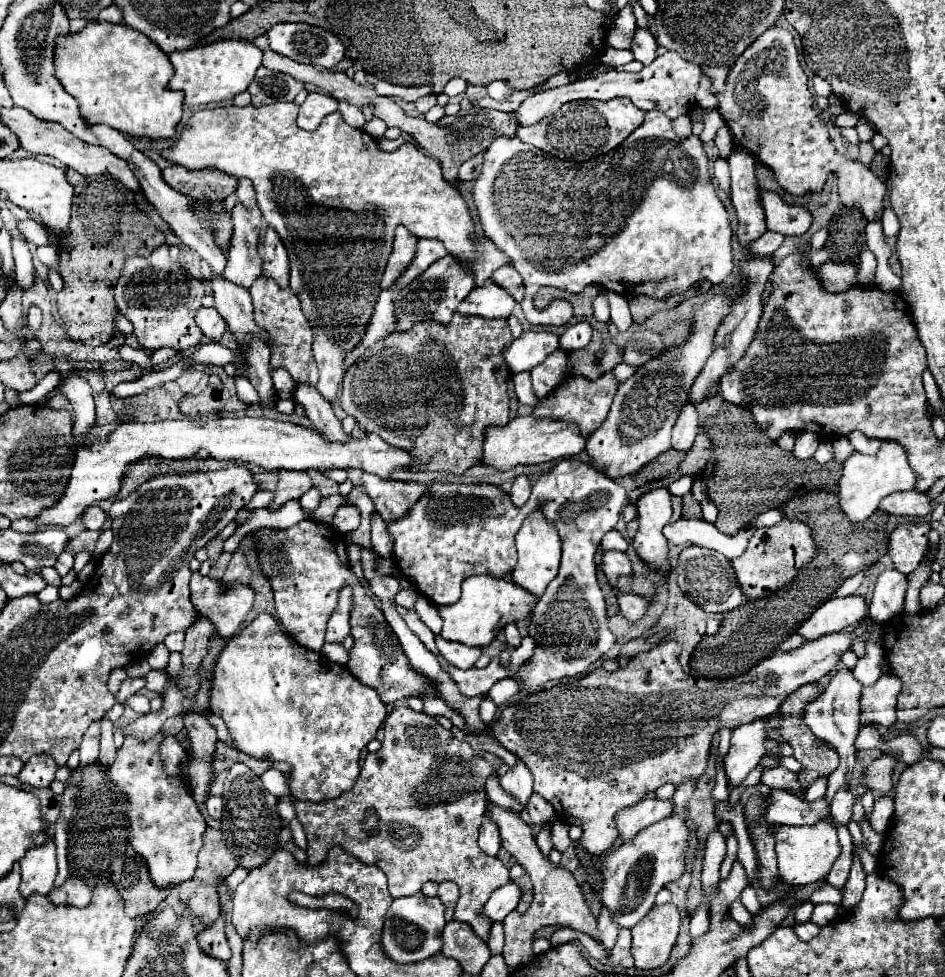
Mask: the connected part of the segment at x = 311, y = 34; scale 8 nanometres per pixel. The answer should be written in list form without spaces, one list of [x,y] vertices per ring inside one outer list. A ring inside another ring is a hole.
[[[280,22],[274,24],[266,36],[274,52],[300,64],[314,64],[330,70],[344,58],[344,44],[318,26]]]

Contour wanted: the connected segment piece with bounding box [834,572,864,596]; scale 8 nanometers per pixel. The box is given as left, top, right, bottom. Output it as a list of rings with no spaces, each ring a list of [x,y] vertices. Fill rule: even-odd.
[[[858,572],[856,576],[848,578],[846,582],[842,582],[840,590],[836,590],[836,592],[834,592],[834,596],[848,596],[848,594],[854,594],[854,592],[858,590],[858,586],[860,586],[862,578],[864,578],[864,572]]]

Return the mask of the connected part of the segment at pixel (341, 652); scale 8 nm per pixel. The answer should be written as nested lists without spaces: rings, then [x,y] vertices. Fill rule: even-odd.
[[[324,644],[322,654],[326,658],[330,658],[332,662],[342,664],[342,666],[346,666],[346,662],[348,662],[348,652],[342,648],[342,644]]]

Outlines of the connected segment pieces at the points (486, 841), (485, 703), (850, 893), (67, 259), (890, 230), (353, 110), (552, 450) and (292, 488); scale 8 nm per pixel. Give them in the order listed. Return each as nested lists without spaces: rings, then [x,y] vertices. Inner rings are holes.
[[[486,818],[480,826],[480,838],[478,838],[478,846],[482,852],[490,854],[490,856],[496,856],[498,850],[500,850],[500,836],[498,836],[498,826]]]
[[[490,698],[482,700],[482,704],[480,704],[480,716],[482,716],[484,722],[492,722],[494,716],[496,716],[496,710],[498,710],[498,706]]]
[[[854,856],[854,864],[848,876],[848,882],[844,886],[843,899],[840,906],[852,909],[860,902],[862,898],[862,890],[864,890],[864,882],[866,880],[866,872],[862,870],[862,862],[858,862],[858,856]]]
[[[66,170],[68,182],[74,186],[70,236],[60,244],[60,272],[64,288],[58,292],[58,312],[70,340],[82,340],[88,346],[106,344],[116,332],[112,320],[118,314],[114,304],[114,282],[128,256],[148,256],[158,244],[164,244],[164,232],[140,212],[138,196],[126,190],[110,176],[86,178],[74,170]]]
[[[890,206],[884,208],[884,212],[882,212],[882,226],[884,226],[886,236],[896,236],[900,230],[900,222],[898,222],[898,218]]]
[[[338,100],[338,112],[342,114],[342,118],[344,118],[344,122],[348,122],[350,126],[358,126],[358,128],[362,128],[364,126],[364,114],[360,112],[360,108],[356,108],[356,106],[352,106],[350,102],[346,102],[346,100]]]
[[[516,416],[506,426],[488,426],[484,434],[484,452],[480,458],[482,466],[490,466],[494,470],[512,470],[518,464],[542,464],[548,460],[576,456],[586,446],[586,440],[580,436],[574,424],[552,418],[530,418]]]
[[[280,470],[280,482],[276,486],[276,498],[270,508],[280,508],[288,500],[298,500],[306,490],[312,488],[312,480],[304,470]]]

